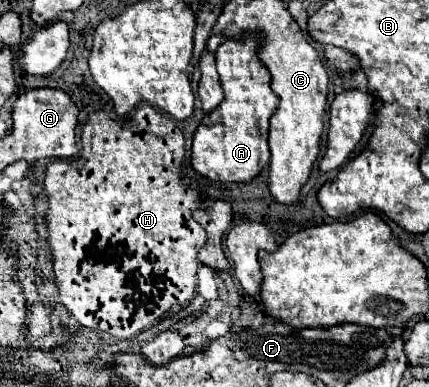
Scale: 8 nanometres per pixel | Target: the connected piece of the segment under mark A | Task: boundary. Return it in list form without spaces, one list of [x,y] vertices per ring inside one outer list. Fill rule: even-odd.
[[[226,39],[216,49],[216,67],[224,89],[224,101],[218,109],[206,113],[194,133],[190,163],[202,177],[220,183],[244,183],[254,179],[268,163],[268,123],[278,107],[276,93],[270,91],[270,73],[256,57],[256,39]]]

